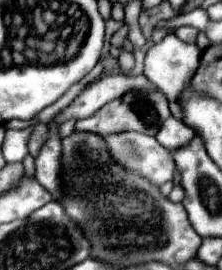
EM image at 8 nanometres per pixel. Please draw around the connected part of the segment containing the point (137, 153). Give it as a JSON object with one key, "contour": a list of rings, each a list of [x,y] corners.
{"contour":[[[131,131],[107,135],[105,141],[111,149],[111,155],[119,163],[143,173],[147,179],[155,181],[155,185],[163,185],[165,181],[173,179],[175,173],[173,153],[163,149],[163,145],[159,145],[155,137]]]}

